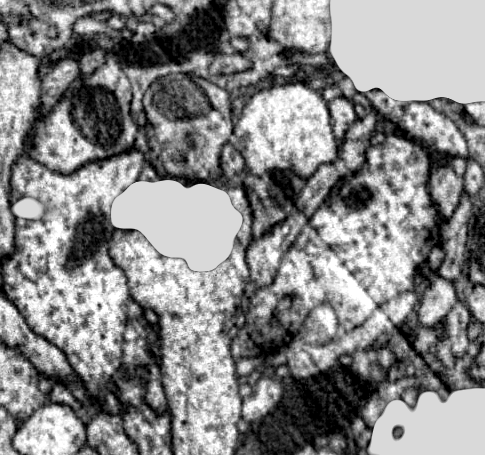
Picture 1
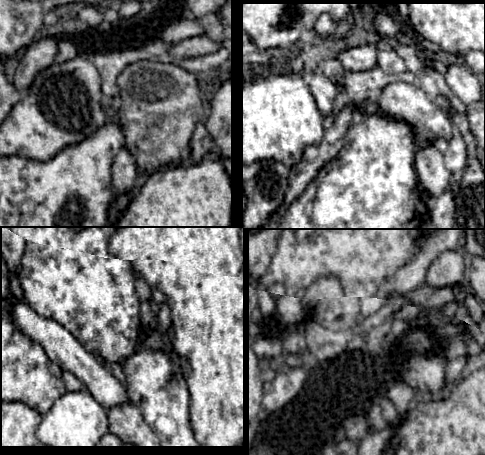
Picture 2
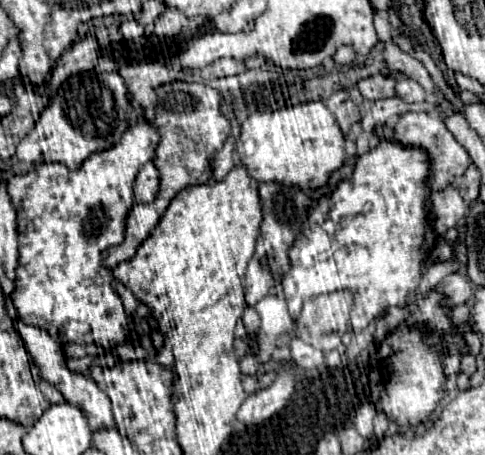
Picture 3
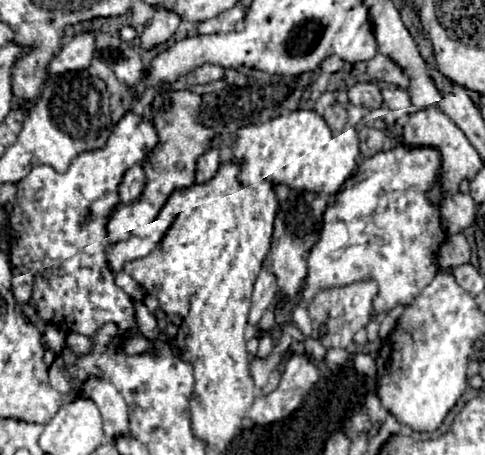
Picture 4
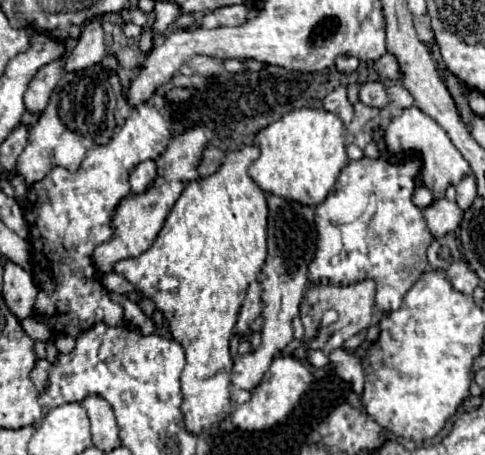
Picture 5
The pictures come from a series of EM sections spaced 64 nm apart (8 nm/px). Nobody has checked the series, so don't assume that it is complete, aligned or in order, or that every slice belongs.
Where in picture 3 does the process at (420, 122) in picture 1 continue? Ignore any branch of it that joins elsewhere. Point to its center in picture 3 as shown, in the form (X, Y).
(428, 133)

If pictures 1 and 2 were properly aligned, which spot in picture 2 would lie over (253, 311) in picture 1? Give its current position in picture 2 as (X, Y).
(268, 299)

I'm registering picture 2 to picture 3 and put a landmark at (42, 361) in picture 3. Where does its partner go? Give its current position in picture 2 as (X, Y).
(56, 350)

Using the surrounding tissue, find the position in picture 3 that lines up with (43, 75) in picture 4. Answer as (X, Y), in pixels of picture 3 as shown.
(55, 72)

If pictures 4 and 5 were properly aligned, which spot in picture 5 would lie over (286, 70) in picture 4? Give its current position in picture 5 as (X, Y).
(304, 66)

